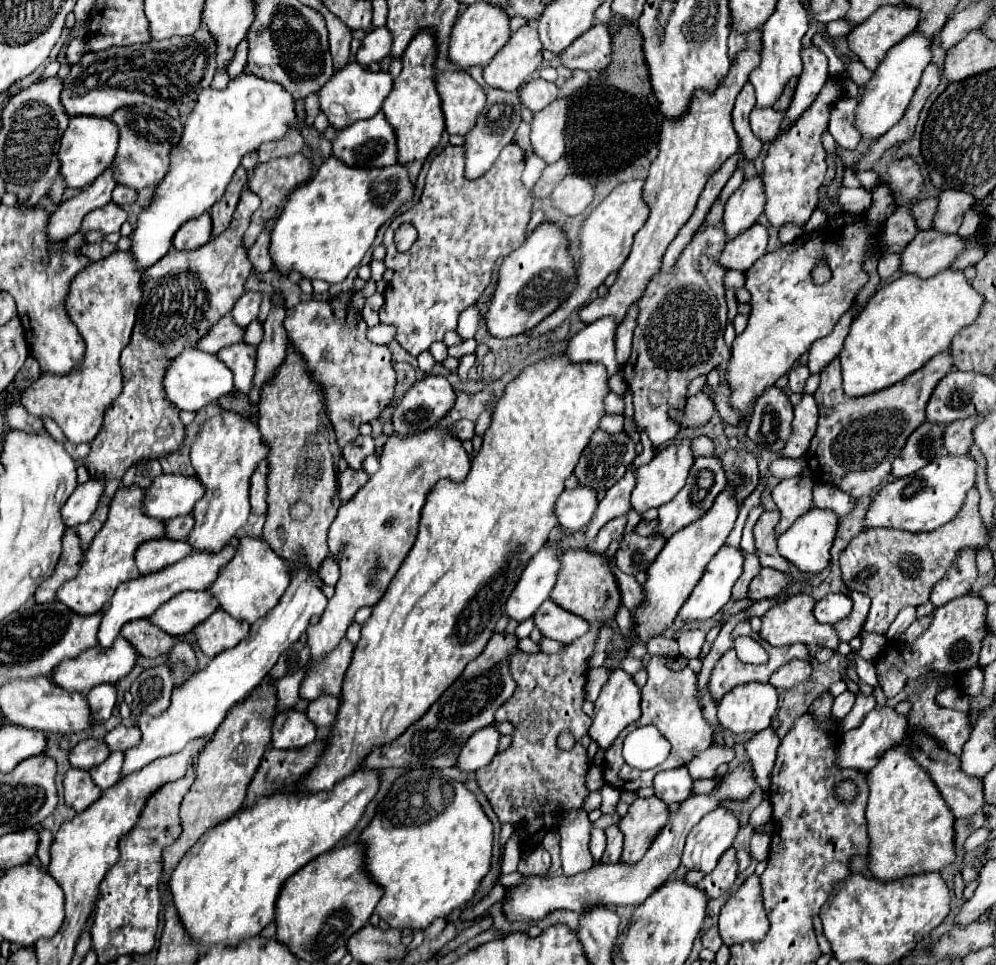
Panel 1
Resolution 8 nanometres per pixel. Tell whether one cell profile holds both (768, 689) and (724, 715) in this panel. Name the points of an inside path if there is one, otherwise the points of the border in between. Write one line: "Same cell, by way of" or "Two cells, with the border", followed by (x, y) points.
Same cell, by way of (742, 709), (727, 712)

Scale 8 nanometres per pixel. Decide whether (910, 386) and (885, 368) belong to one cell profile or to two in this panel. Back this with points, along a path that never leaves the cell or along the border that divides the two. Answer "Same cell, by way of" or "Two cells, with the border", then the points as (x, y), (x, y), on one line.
Two cells, with the border (839, 357), (844, 392), (853, 397), (862, 397), (901, 382), (906, 376), (922, 369), (922, 366), (925, 366), (936, 354), (941, 354), (951, 349)

